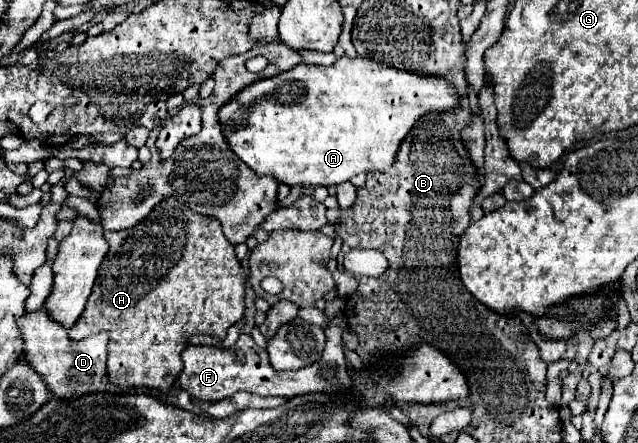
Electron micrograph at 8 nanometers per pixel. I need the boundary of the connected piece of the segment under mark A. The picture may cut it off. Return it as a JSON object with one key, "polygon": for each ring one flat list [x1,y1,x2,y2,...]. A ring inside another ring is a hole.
{"polygon":[[338,58,336,64,332,66,310,66,310,64,304,64,300,62,298,66,290,68,288,72,282,72,278,76,272,76,272,78,262,78,262,80,256,80,248,86,244,86,232,100,228,100,220,110,218,110,218,122,222,126,222,132,224,132,224,138,230,146,230,150,244,162,252,168,252,172,256,172,258,176,274,176,278,182,282,184,288,184,288,186,302,186,302,188,308,188,308,186,338,186,346,180,350,180,352,176,356,174,362,174,362,172,384,172,392,166,394,162,394,156,396,156,396,150,400,148,400,142,404,140,404,136,408,134,408,130,416,124,416,118,428,114,428,112,444,112,444,110,450,110,452,106,456,106,458,98,456,98,456,88,450,84,450,82,444,82,442,78,424,78,420,74,412,74,412,72,406,72,406,70,394,70,394,68,388,68,384,64,378,64,374,60,362,60,362,58]]}

